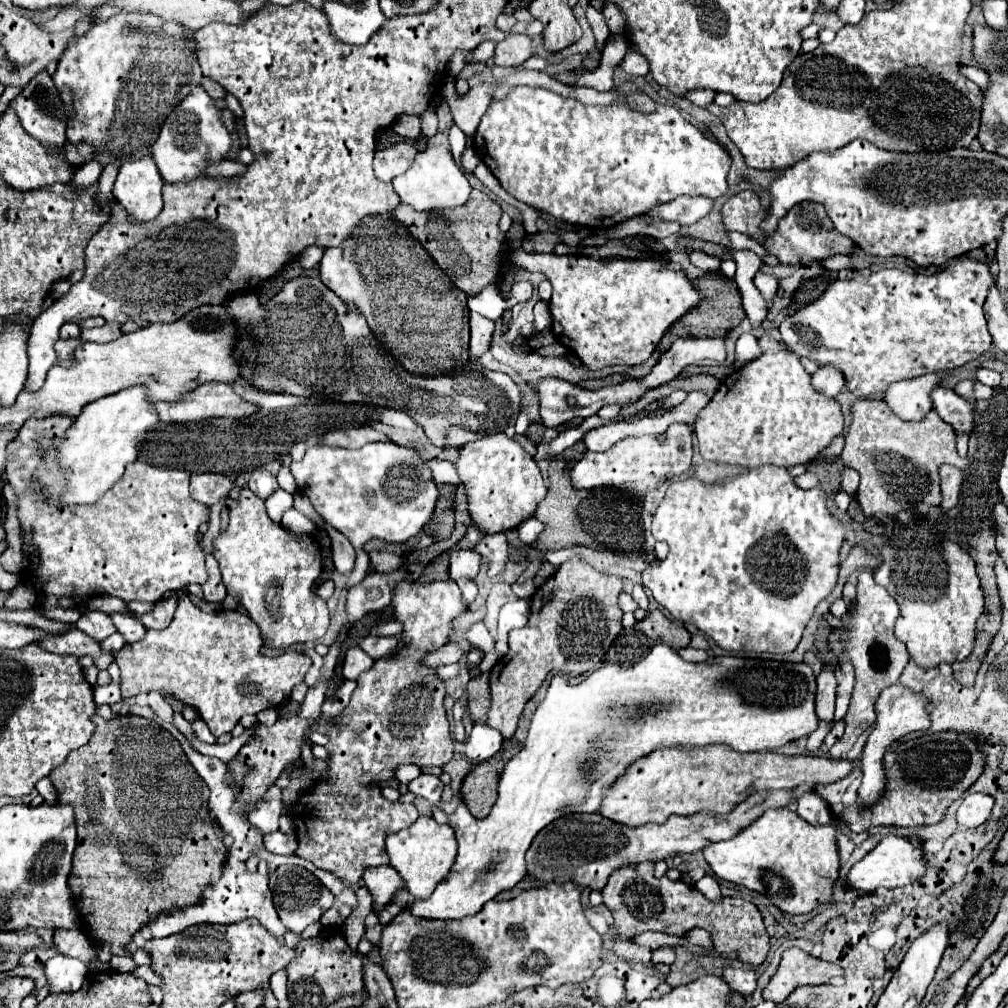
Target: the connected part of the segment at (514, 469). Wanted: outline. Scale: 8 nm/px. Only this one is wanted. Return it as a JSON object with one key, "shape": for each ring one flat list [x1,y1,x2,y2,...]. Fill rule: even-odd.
{"shape":[[503,432,487,434,461,448,455,466,469,498,471,520,479,530,485,534,505,532,529,518,529,510,521,510,521,494,529,498,529,464,533,464,533,456]]}

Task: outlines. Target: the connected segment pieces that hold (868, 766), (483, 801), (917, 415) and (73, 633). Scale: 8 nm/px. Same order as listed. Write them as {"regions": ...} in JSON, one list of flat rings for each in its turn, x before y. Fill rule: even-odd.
{"regions":[[[891,684,889,688,885,688,875,704,875,728,869,734,869,740,865,744,865,752,861,756,863,760,863,784,859,788,859,802,863,806,869,806,875,802,875,798,879,798,883,794,883,752,887,750,887,746,891,746,897,738,905,736,907,732,915,732,915,730,927,730,931,726,931,716,927,712,927,706,931,704,931,700,927,696,917,696,913,690,909,690,903,684]],[[497,752,491,760,483,760,469,770,461,784,461,800,475,818,485,818,497,798,497,782,503,772,505,760]],[[937,374,895,382,885,390,883,400,887,402,889,410,895,416,903,418,903,422,919,422,933,408,929,392,937,386,937,382,939,382]],[[71,628,71,630,67,630,61,636,49,636,45,640,39,640,37,644,43,650,55,652,55,654,73,654,73,656,85,656,85,654,89,654,95,660,95,666,99,670,105,670,113,662,111,654,103,654,99,650,99,642,87,638,87,634,79,632,77,628]]]}

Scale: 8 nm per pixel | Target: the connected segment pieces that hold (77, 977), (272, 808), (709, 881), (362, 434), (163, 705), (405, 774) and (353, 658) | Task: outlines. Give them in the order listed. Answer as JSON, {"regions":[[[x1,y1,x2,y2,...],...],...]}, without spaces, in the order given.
{"regions":[[[57,954,47,960,45,964,47,982,51,986,51,992,77,992,87,976,87,966,71,956]],[[261,800,255,810,249,814,249,822,259,830,261,836,279,830,279,816,281,816,281,800]],[[703,876,701,880,695,882,695,888,697,888,703,896,707,896,709,900,717,900,717,898,721,898,719,884,717,884,717,880,715,880,713,876]],[[371,426,363,428,347,428,347,430,331,430,321,440,327,446,341,446,341,448,361,448,369,442,391,442,391,438]],[[155,690,147,692,147,704,153,708,153,712,159,718,163,718,165,722,173,722,173,708,167,704,167,700,159,692,155,692]],[[405,764,405,766,399,766,399,768,397,768,395,778,397,778,401,784,409,784,409,782,415,780,419,774,421,774,421,768,419,768,419,766,415,766,415,764]],[[349,648,343,659,343,677,345,680,357,680,361,672,373,666,373,658,369,658,361,648]]]}

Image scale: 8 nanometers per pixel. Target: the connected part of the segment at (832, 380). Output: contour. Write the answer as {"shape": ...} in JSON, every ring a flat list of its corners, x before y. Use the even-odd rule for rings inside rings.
{"shape":[[821,366,813,374,813,388,829,398,835,398,843,390,843,386,845,386,845,378,841,370,835,366]]}

